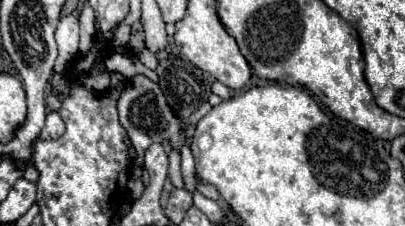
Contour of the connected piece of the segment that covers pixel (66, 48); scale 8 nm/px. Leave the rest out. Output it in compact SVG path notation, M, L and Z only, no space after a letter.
M63 16L57 30L55 40L59 46L59 58L55 64L55 72L65 72L65 64L73 64L73 58L79 56L79 22L77 16Z

